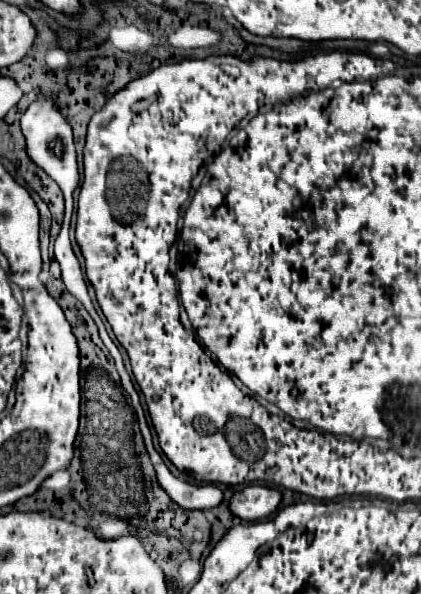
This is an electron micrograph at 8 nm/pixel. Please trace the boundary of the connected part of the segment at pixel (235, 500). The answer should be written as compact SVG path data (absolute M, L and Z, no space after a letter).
M252 484L232 496L230 510L232 510L232 514L236 514L242 520L258 522L258 520L268 518L272 512L276 512L280 502L282 502L280 490Z

